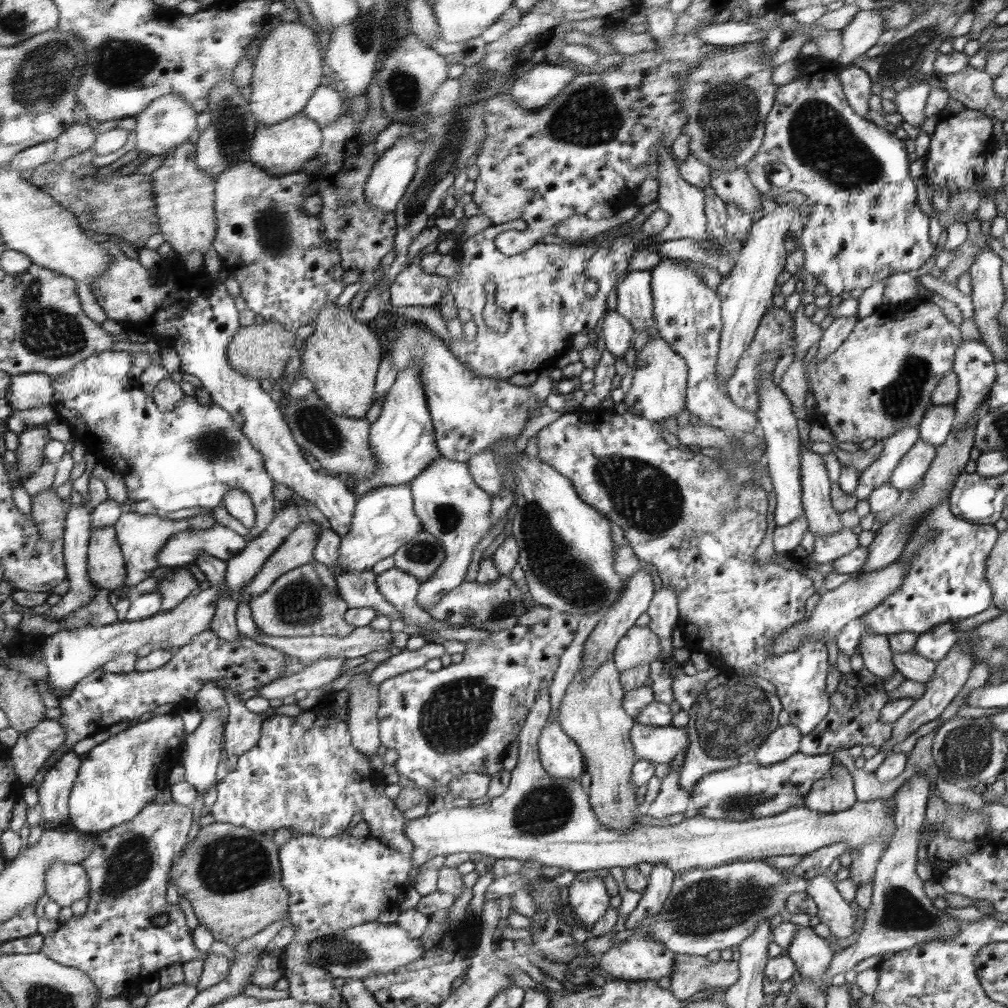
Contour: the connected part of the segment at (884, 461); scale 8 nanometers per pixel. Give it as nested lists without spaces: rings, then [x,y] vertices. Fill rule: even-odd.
[[[910,425],[884,439],[882,441],[884,448],[880,451],[879,457],[864,468],[862,474],[858,476],[856,498],[866,500],[874,489],[890,482],[898,463],[901,462],[902,458],[908,454],[909,450],[920,438],[919,425]]]

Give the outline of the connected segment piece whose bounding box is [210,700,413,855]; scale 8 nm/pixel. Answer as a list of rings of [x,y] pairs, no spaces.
[[[324,700],[323,703],[314,706],[312,709],[304,710],[300,716],[289,716],[282,711],[273,712],[270,718],[266,718],[266,720],[262,722],[261,737],[256,748],[242,754],[238,758],[236,770],[228,773],[224,779],[218,781],[218,784],[216,785],[218,798],[216,798],[216,802],[211,806],[212,810],[210,810],[210,815],[214,817],[216,823],[237,825],[248,828],[253,832],[266,833],[269,829],[274,829],[276,831],[282,827],[289,827],[292,830],[292,837],[294,837],[294,835],[332,837],[345,831],[350,824],[354,813],[362,811],[362,820],[368,825],[369,835],[378,837],[378,840],[385,842],[393,849],[396,849],[396,851],[400,851],[402,855],[408,855],[408,853],[413,854],[413,843],[410,842],[410,839],[406,836],[404,830],[404,824],[408,822],[408,819],[404,818],[403,812],[400,809],[397,809],[395,802],[384,794],[385,790],[381,789],[381,785],[384,783],[384,776],[371,769],[370,758],[366,757],[364,753],[354,747],[351,738],[352,734],[349,732],[347,721],[341,721],[334,718],[334,708],[332,708],[332,704],[329,701]]]

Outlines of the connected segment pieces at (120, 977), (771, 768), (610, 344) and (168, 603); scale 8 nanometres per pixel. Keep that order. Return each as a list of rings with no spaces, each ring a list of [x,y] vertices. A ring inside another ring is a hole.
[[[154,801],[149,807],[142,808],[133,820],[97,834],[98,842],[93,854],[81,864],[88,873],[92,886],[86,912],[82,916],[74,915],[60,925],[53,936],[44,937],[41,953],[49,956],[50,960],[58,961],[58,964],[69,965],[70,968],[88,973],[104,998],[120,997],[130,984],[144,982],[148,974],[160,968],[202,959],[204,953],[194,945],[192,928],[186,924],[184,911],[176,905],[168,904],[166,900],[168,872],[174,866],[176,854],[185,850],[192,822],[194,814],[190,807],[176,802],[158,804]],[[162,911],[168,913],[168,924],[158,928],[152,924],[152,917]]]
[[[799,752],[780,763],[765,766],[758,762],[737,764],[737,767],[712,772],[704,776],[691,792],[691,806],[698,809],[698,815],[710,819],[746,821],[777,816],[790,808],[805,805],[805,796],[813,784],[825,779],[836,763],[833,755],[809,756]]]
[[[616,310],[605,313],[604,324],[600,326],[597,334],[604,337],[606,350],[615,357],[624,357],[630,348],[630,343],[636,337],[636,332],[630,322]]]
[[[174,567],[164,579],[160,580],[160,585],[158,585],[157,592],[160,592],[163,597],[162,611],[176,608],[198,586],[200,586],[200,583],[194,578],[189,569],[186,567]]]

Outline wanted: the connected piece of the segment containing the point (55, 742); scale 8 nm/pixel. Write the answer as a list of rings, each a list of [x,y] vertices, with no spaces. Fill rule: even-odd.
[[[54,719],[42,720],[29,734],[20,733],[11,750],[19,782],[25,786],[30,785],[47,759],[60,749],[65,739],[64,726]]]

